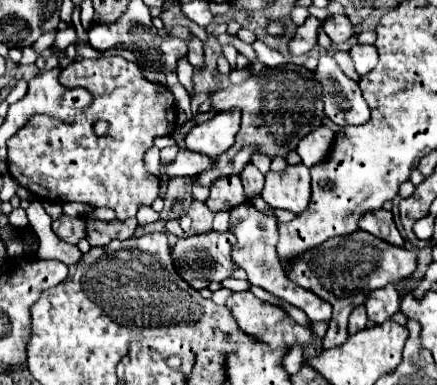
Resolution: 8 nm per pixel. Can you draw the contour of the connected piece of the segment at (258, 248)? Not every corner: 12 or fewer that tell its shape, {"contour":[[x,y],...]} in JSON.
{"contour":[[253,204],[229,210],[233,262],[247,280],[329,322],[331,304],[293,284],[275,252],[277,218]]}

